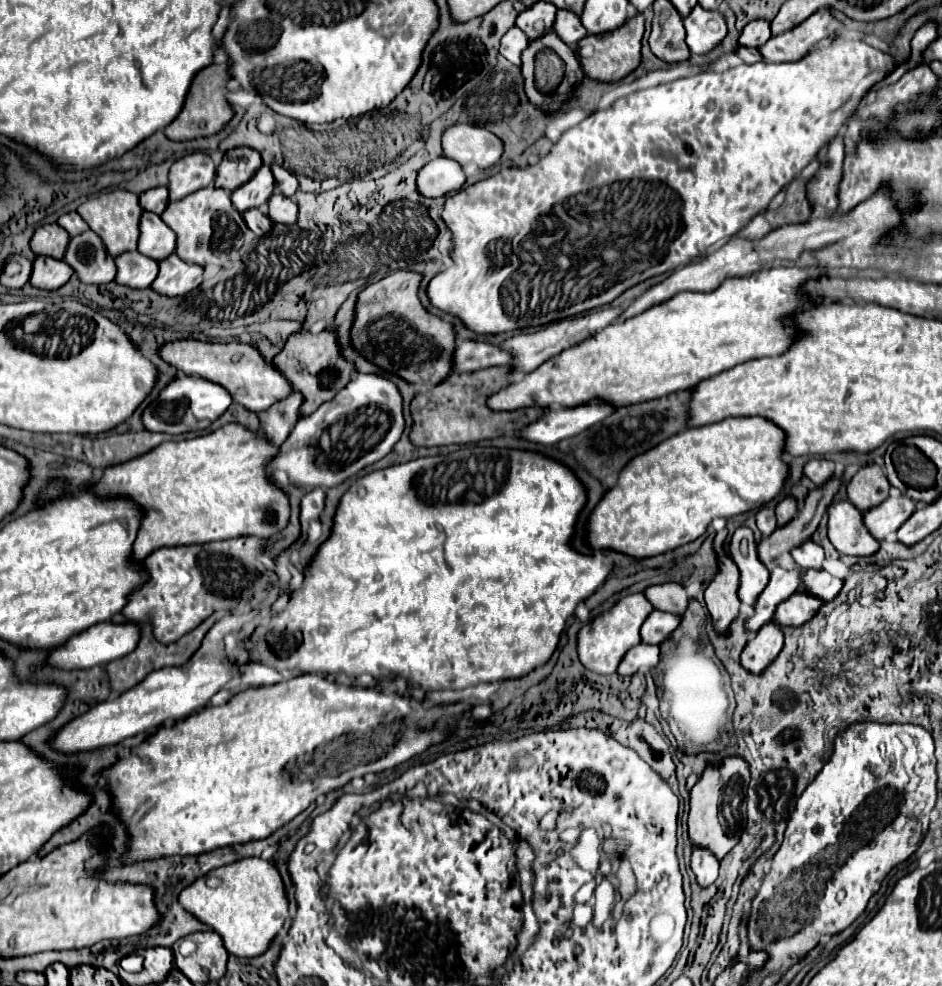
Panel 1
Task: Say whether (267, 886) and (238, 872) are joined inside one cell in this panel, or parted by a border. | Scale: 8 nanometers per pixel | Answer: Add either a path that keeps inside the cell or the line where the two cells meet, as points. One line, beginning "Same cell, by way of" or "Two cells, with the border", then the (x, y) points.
Same cell, by way of (257, 869)

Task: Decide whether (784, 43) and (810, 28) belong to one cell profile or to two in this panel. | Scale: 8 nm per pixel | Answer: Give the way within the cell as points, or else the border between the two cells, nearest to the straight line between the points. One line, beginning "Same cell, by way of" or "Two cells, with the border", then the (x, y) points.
Same cell, by way of (794, 42)

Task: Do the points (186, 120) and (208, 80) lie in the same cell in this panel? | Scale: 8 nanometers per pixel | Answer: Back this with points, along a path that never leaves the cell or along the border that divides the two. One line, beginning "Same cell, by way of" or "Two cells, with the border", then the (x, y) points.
Same cell, by way of (196, 100)

